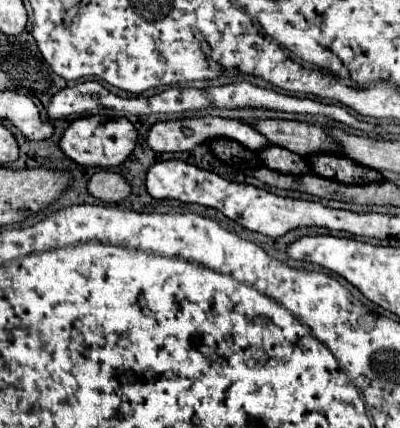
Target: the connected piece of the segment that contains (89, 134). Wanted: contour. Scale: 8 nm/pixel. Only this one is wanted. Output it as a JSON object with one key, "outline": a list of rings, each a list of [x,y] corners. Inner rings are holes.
{"outline":[[[84,116],[66,128],[66,132],[60,138],[60,150],[72,158],[76,164],[82,166],[98,166],[98,168],[108,168],[108,166],[118,166],[122,164],[130,152],[134,150],[136,144],[136,128],[126,120],[126,118],[106,118],[106,116]]]}

